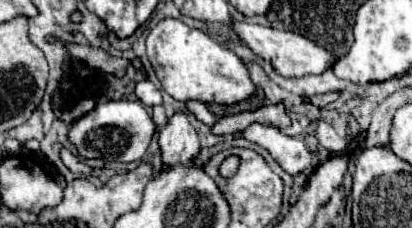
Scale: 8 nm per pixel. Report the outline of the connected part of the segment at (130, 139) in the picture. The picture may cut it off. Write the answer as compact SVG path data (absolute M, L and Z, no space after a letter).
M108 101L96 105L88 115L82 119L74 121L70 125L70 141L76 145L78 153L86 159L108 159L108 161L120 161L120 163L130 163L142 159L146 153L152 135L156 133L156 123L144 109L140 101Z

